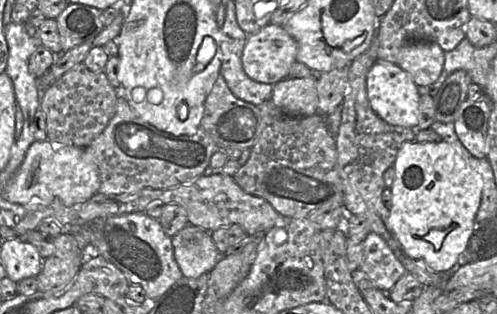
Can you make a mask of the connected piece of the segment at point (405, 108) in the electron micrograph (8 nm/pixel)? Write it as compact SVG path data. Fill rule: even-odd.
M377 60L366 77L367 96L372 110L393 126L416 128L419 123L420 95L410 75L396 63Z

